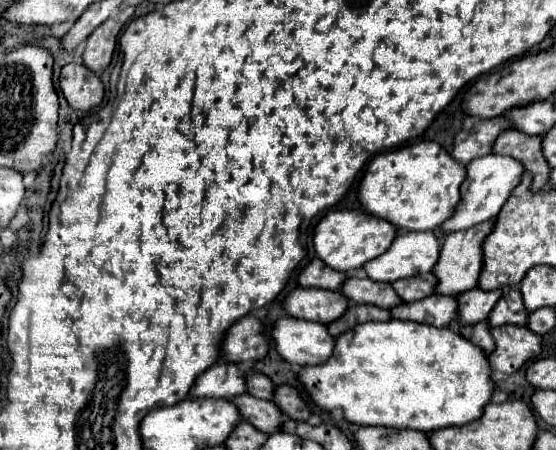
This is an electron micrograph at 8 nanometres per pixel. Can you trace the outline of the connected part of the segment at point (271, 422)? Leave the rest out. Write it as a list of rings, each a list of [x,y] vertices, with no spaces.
[[[249,393],[237,395],[233,397],[233,403],[239,407],[241,417],[251,423],[253,427],[257,427],[263,433],[279,433],[281,425],[283,425],[283,413],[281,409],[273,403],[273,401],[265,401],[265,399],[257,399]]]

